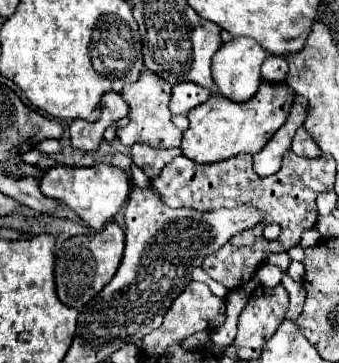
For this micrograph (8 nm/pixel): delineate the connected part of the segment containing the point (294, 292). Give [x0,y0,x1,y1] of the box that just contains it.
[280,270,306,318]

